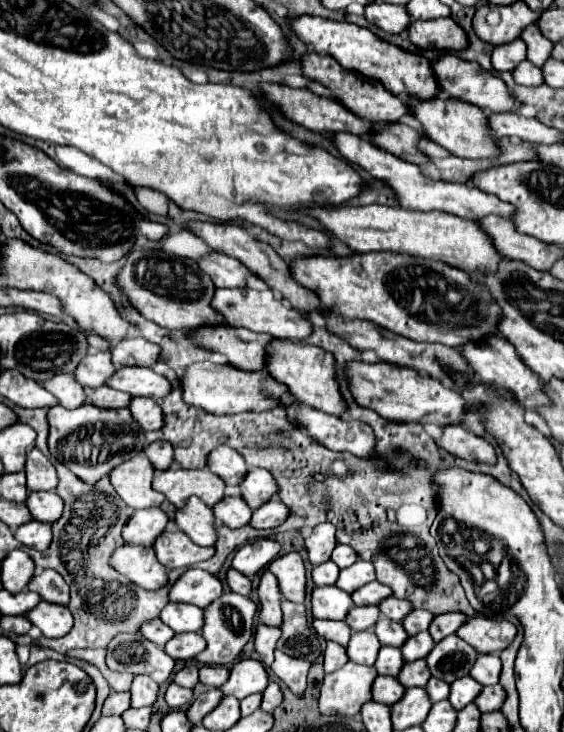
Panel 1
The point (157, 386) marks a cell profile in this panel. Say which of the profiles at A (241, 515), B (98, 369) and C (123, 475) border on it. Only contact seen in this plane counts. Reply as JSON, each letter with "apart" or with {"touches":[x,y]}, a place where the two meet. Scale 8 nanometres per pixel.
{"A":"apart","B":{"touches":[110,376]},"C":"apart"}

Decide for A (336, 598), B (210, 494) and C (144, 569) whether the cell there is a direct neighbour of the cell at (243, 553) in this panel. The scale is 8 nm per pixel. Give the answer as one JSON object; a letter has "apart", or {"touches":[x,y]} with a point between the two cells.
{"A":"apart","B":"apart","C":"apart"}

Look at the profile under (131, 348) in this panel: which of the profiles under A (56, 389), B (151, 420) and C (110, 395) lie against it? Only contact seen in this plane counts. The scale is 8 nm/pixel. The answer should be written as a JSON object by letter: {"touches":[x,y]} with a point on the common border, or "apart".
{"A":"apart","B":"apart","C":"apart"}

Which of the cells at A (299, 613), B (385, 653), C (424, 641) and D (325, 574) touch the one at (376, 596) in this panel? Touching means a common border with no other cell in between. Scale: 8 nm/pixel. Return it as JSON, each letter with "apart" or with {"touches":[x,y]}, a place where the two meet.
{"A":"apart","B":"apart","C":"apart","D":"apart"}

